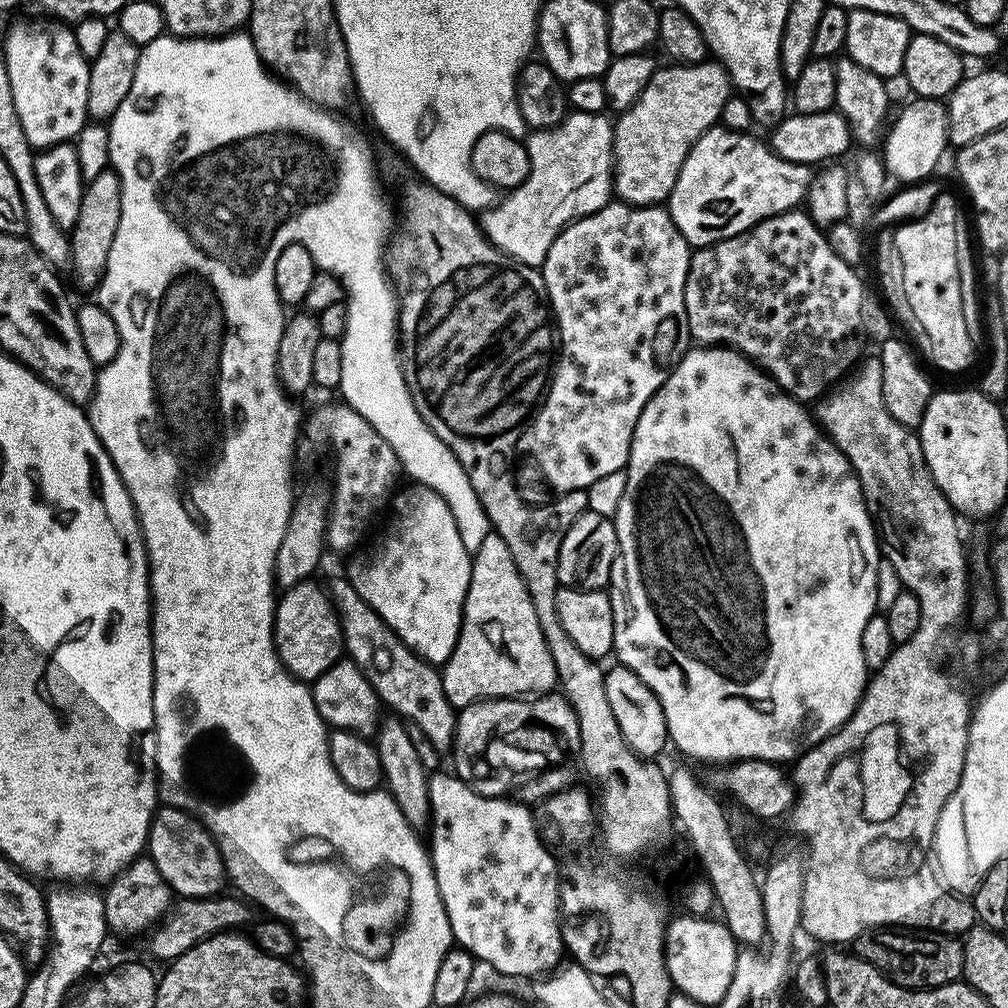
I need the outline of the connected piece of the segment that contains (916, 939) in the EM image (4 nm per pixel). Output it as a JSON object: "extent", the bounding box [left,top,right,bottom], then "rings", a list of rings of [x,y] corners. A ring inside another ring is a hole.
{"extent":[854,928,964,988],"rings":[[[873,928],[857,936],[854,947],[855,955],[903,988],[937,988],[957,983],[964,975],[964,940],[954,936]]]}

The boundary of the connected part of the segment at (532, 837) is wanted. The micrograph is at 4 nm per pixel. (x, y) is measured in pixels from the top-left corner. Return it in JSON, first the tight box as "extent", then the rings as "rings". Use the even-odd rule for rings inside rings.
{"extent":[428,774,565,978],"rings":[[[455,774],[433,775],[428,782],[432,869],[453,941],[504,976],[540,978],[561,967],[565,959],[564,936],[560,933],[560,868],[548,853],[549,845],[542,839],[537,817],[532,817],[533,809],[508,799],[484,797]]]}

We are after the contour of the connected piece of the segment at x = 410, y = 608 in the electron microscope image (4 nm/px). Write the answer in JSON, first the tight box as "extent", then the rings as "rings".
{"extent":[346,483,472,666],"rings":[[[413,483],[408,487],[412,488],[401,487],[395,493],[394,508],[396,504],[396,513],[393,514],[392,521],[388,524],[388,533],[365,556],[352,556],[352,565],[346,569],[346,575],[351,580],[357,594],[384,619],[386,626],[390,626],[390,630],[394,630],[394,634],[398,634],[398,638],[402,638],[402,642],[406,646],[410,646],[410,650],[417,652],[429,664],[443,666],[450,658],[456,640],[460,636],[460,624],[464,620],[464,599],[468,593],[470,578],[472,577],[472,556],[466,550],[466,546],[462,546],[462,538],[458,535],[458,522],[454,522],[454,514],[450,514],[450,506],[446,506],[444,499],[434,490],[425,488],[423,484]]]}

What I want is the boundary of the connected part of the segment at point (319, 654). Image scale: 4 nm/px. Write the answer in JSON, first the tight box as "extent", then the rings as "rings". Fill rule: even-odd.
{"extent":[274,578,344,682],"rings":[[[309,578],[287,589],[276,601],[274,638],[276,653],[286,669],[297,680],[311,682],[341,659],[344,652],[344,635],[340,629],[340,617],[332,605],[332,597],[323,587]]]}

